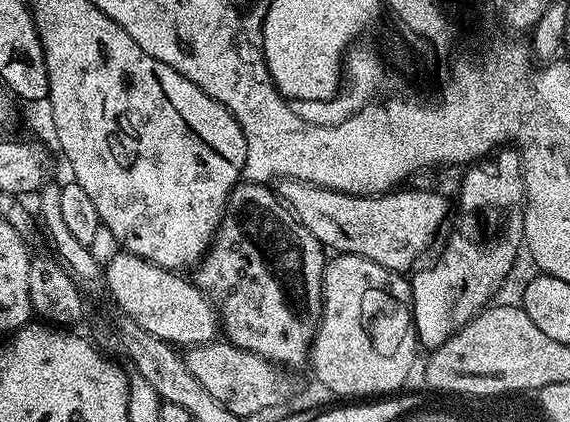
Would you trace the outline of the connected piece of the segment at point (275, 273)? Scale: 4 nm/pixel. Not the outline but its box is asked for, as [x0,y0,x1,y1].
[193,180,325,371]

